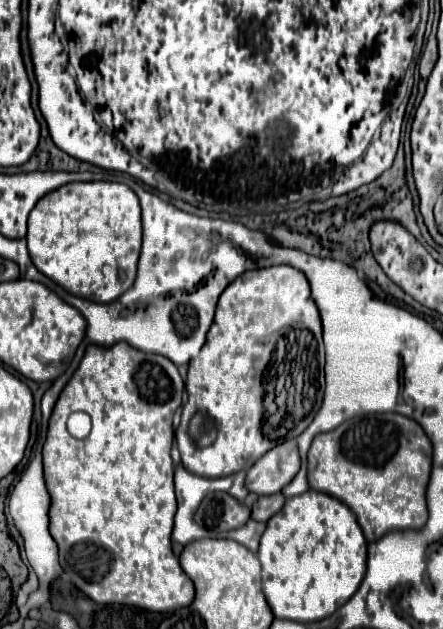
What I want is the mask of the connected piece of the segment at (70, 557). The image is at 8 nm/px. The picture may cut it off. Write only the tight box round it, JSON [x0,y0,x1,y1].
[42,343,194,613]

